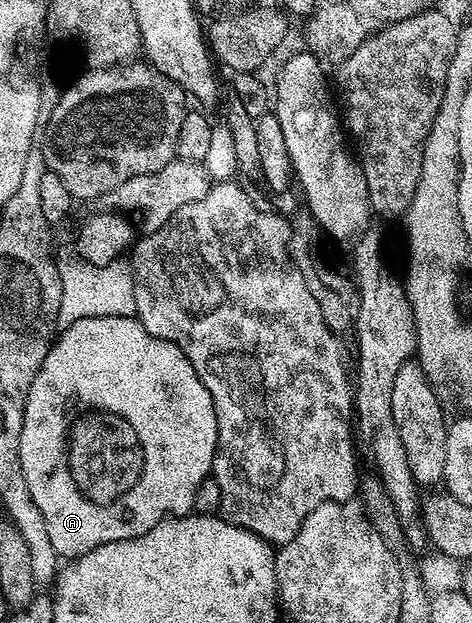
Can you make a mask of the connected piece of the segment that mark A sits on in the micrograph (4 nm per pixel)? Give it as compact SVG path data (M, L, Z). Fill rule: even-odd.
M89 317L77 321L73 325L69 325L66 329L58 332L57 338L47 348L47 356L41 365L41 369L37 373L37 377L33 381L33 385L27 394L25 401L25 409L23 410L23 424L21 425L21 469L25 477L25 485L29 487L29 493L37 509L41 511L41 517L45 519L45 529L49 531L49 545L53 545L55 552L60 557L78 557L89 553L93 547L105 545L112 539L132 539L140 533L153 529L155 523L159 523L165 517L178 517L188 514L189 509L195 505L195 489L196 486L203 482L204 478L212 474L211 461L213 453L217 449L217 413L213 410L211 394L209 389L203 387L203 382L195 378L195 370L193 365L187 362L187 358L183 356L179 348L172 345L168 339L157 339L143 328L142 323L132 321L128 317Z

